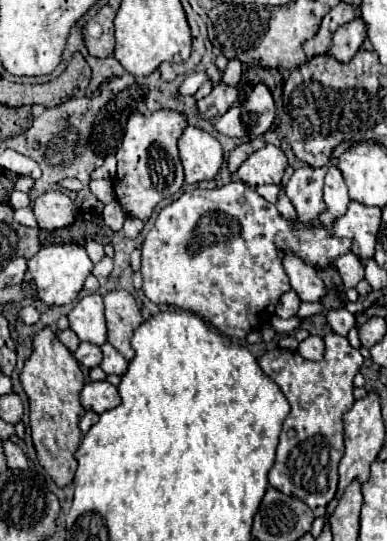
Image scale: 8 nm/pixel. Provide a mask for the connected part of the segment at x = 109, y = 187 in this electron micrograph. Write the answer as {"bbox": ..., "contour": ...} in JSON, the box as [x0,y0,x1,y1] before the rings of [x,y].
{"bbox":[89,180,115,204],"contour":[[[93,180],[89,182],[91,194],[101,202],[101,204],[109,204],[115,200],[115,192],[113,192],[113,184],[111,180]]]}

